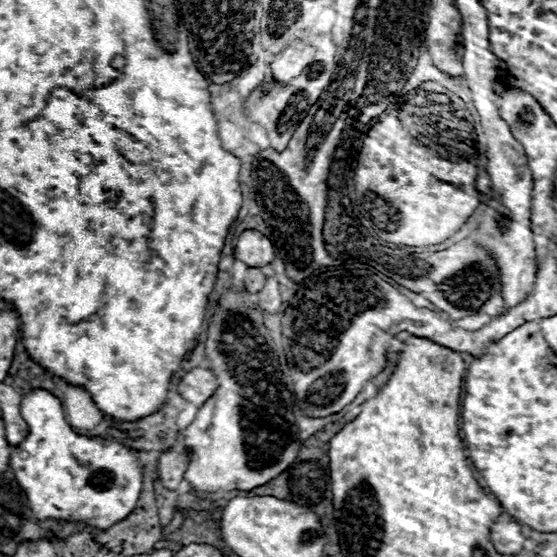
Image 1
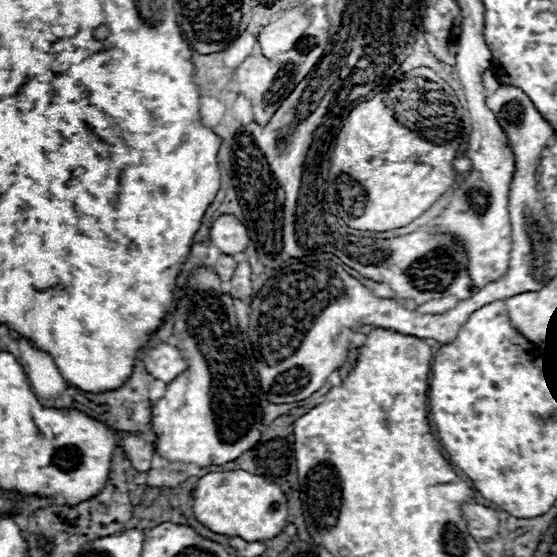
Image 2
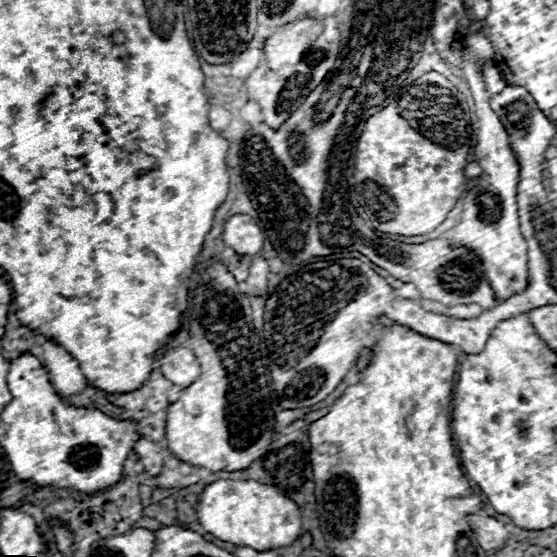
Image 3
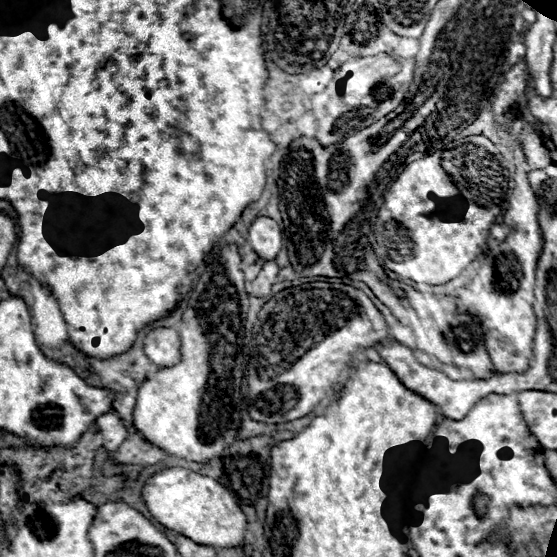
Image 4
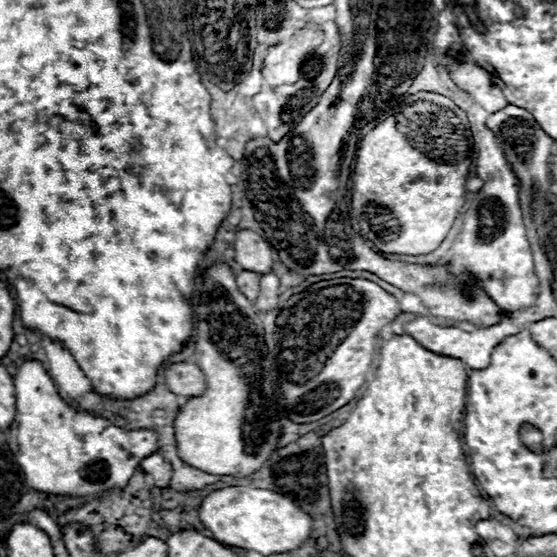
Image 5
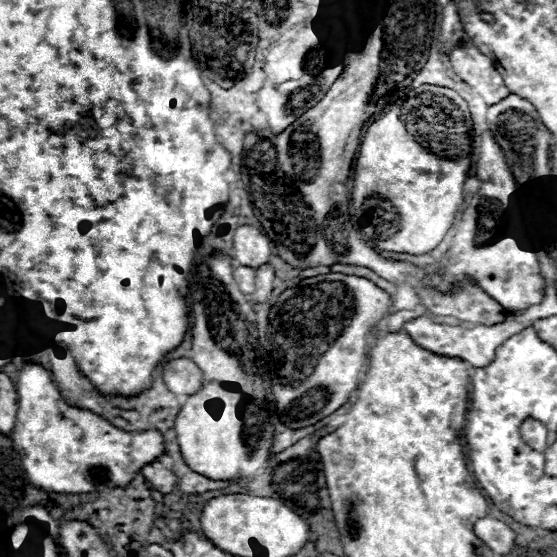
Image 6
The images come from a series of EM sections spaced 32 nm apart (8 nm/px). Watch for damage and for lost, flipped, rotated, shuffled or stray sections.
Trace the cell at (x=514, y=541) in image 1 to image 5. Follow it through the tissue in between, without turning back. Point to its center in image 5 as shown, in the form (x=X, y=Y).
(x=503, y=542)

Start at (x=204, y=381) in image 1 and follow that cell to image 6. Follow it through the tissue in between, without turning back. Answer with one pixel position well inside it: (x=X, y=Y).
(x=183, y=377)

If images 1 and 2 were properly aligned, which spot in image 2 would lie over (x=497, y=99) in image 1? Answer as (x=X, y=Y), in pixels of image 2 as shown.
(x=488, y=91)

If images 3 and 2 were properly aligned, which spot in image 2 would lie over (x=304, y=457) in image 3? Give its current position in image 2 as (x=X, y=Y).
(x=288, y=449)

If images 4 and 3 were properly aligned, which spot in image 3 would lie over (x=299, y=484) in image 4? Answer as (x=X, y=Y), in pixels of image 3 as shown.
(x=342, y=451)

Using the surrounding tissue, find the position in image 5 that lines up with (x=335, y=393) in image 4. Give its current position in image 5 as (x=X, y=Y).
(x=375, y=372)

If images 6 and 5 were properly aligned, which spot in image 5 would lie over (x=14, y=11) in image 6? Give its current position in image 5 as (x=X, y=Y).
(x=15, y=7)

